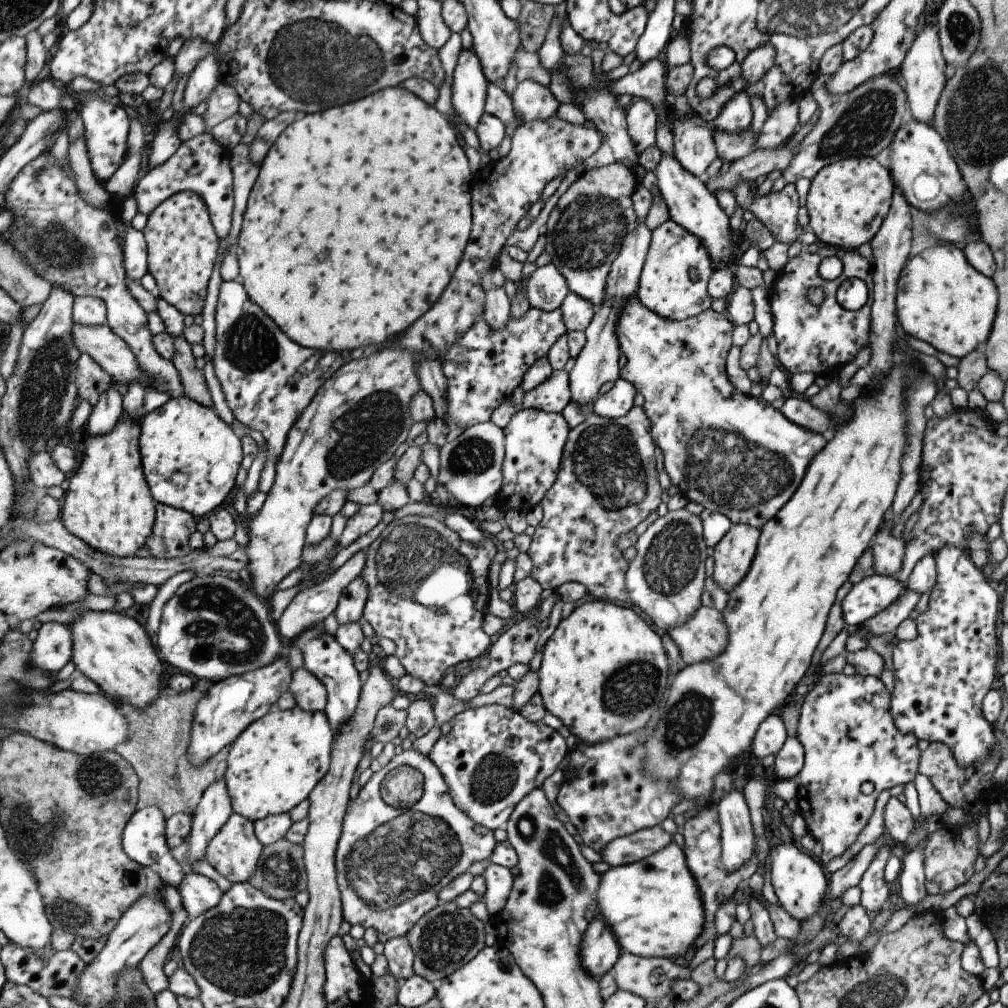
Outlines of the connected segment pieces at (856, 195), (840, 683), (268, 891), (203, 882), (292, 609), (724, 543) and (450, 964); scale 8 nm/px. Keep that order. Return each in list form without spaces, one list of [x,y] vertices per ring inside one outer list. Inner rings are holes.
[[[873,157],[832,161],[820,168],[810,180],[804,204],[808,214],[806,229],[813,232],[819,245],[855,251],[879,230],[890,207],[894,187],[890,172]]]
[[[823,673],[817,675],[817,679],[814,681],[816,685],[812,686],[811,690],[808,689],[806,694],[802,696],[798,702],[797,710],[798,712],[798,723],[796,726],[796,736],[797,740],[801,743],[804,750],[804,763],[801,770],[794,776],[791,780],[797,785],[796,794],[793,798],[793,802],[797,803],[798,814],[803,818],[806,826],[806,832],[809,833],[817,843],[821,845],[820,855],[817,860],[824,866],[829,860],[839,856],[845,849],[849,848],[855,837],[861,829],[867,824],[871,812],[873,812],[873,805],[875,804],[875,799],[879,796],[882,791],[887,791],[897,784],[904,785],[905,783],[912,782],[914,777],[917,775],[916,766],[918,765],[918,760],[920,757],[920,751],[917,749],[917,740],[913,735],[909,733],[905,734],[899,732],[897,727],[894,725],[891,713],[889,712],[890,705],[890,694],[885,689],[885,686],[879,678],[872,676],[857,675],[856,673],[852,675],[843,675],[843,673]],[[863,782],[871,782],[873,784],[873,790],[870,794],[861,794],[859,791],[859,786]]]
[[[284,838],[262,846],[257,866],[247,882],[272,899],[293,899],[295,894],[306,890],[302,848]]]
[[[191,872],[184,874],[178,884],[188,919],[199,916],[219,902],[222,892],[208,877]]]
[[[361,549],[347,559],[331,576],[324,581],[313,585],[307,589],[299,591],[289,602],[288,606],[283,610],[279,619],[274,621],[274,627],[277,634],[283,640],[292,640],[300,632],[303,632],[309,625],[322,622],[322,620],[334,612],[339,595],[342,588],[353,578],[360,574],[364,567],[366,559],[366,550]]]
[[[747,525],[731,528],[713,547],[712,580],[726,593],[731,592],[751,566],[760,530]]]
[[[455,901],[437,902],[404,934],[414,954],[412,972],[435,984],[469,962],[485,945],[483,923],[469,909],[459,908]]]

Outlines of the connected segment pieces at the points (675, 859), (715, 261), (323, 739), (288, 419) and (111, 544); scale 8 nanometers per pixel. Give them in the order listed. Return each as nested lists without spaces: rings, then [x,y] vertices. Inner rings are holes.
[[[674,842],[664,846],[660,851],[637,862],[610,867],[599,876],[596,890],[599,915],[614,934],[621,951],[640,957],[657,957],[673,959],[683,957],[696,942],[700,932],[704,930],[704,908],[700,892],[687,868],[685,855]]]
[[[661,155],[653,173],[657,178],[658,190],[667,207],[669,219],[699,239],[711,259],[713,268],[725,268],[732,257],[735,239],[732,238],[729,229],[729,217],[723,212],[710,190],[700,178],[690,175],[673,156]]]
[[[297,705],[289,710],[273,707],[254,720],[229,745],[226,769],[222,774],[232,812],[254,823],[269,815],[287,813],[299,804],[327,772],[334,735],[323,712],[304,711]]]
[[[223,281],[218,288],[214,308],[216,324],[216,347],[210,356],[213,374],[220,384],[223,398],[235,419],[249,429],[261,432],[265,440],[266,455],[258,476],[258,492],[266,492],[272,485],[274,466],[281,454],[289,429],[302,410],[314,398],[314,392],[341,366],[343,361],[338,352],[314,351],[289,340],[284,332],[245,294],[241,282]]]
[[[125,410],[111,432],[104,435],[86,434],[79,467],[74,476],[70,478],[68,489],[62,497],[63,514],[61,519],[67,530],[82,538],[96,551],[120,556],[121,558],[135,557],[139,548],[143,548],[143,546],[147,548],[147,539],[156,526],[156,506],[159,502],[152,495],[148,477],[144,473],[140,445],[141,435],[141,422],[125,415]]]

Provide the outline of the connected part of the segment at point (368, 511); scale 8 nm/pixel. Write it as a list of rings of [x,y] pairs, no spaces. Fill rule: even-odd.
[[[377,502],[361,505],[357,512],[346,519],[344,529],[339,532],[339,536],[336,536],[337,544],[345,547],[362,534],[369,532],[381,520],[383,512],[384,510]]]

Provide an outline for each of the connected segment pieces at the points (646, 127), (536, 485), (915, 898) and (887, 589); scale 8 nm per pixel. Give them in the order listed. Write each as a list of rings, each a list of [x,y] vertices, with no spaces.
[[[634,98],[631,105],[625,109],[628,136],[634,144],[637,156],[655,142],[658,118],[649,101]]]
[[[521,408],[502,428],[504,434],[502,483],[495,498],[504,510],[513,509],[527,513],[543,498],[555,480],[569,429],[561,413]]]
[[[923,838],[905,852],[901,860],[902,867],[897,882],[899,882],[899,896],[905,906],[917,904],[926,895],[922,865],[925,845],[926,840]]]
[[[889,575],[871,576],[851,585],[840,606],[844,624],[855,628],[887,608],[906,591],[905,583]]]

